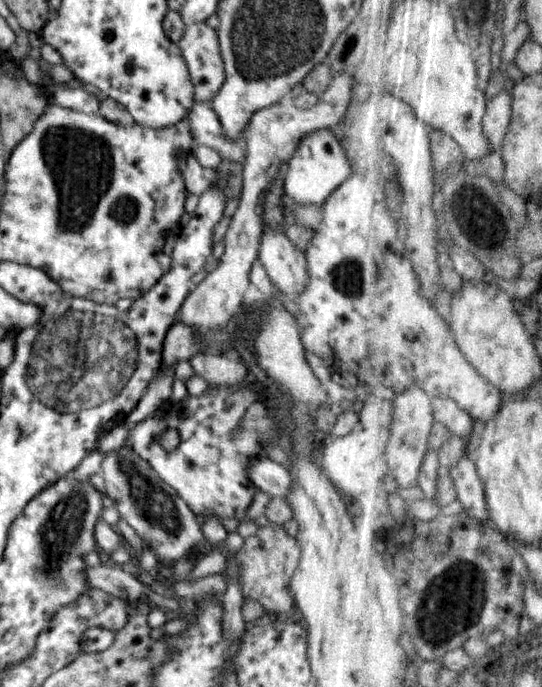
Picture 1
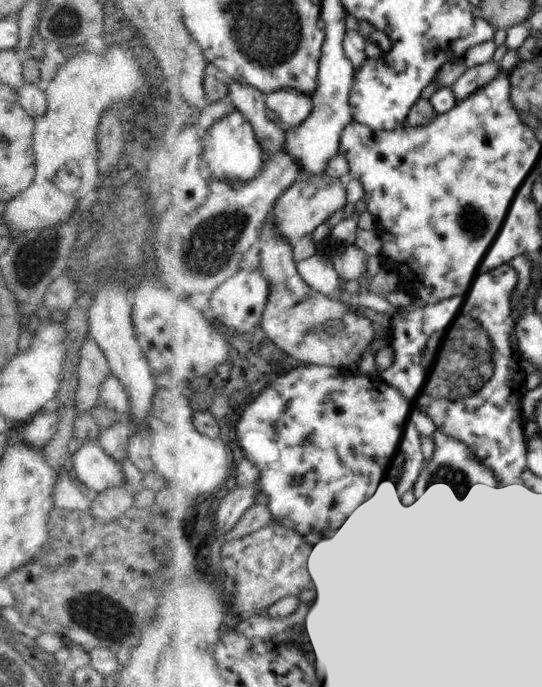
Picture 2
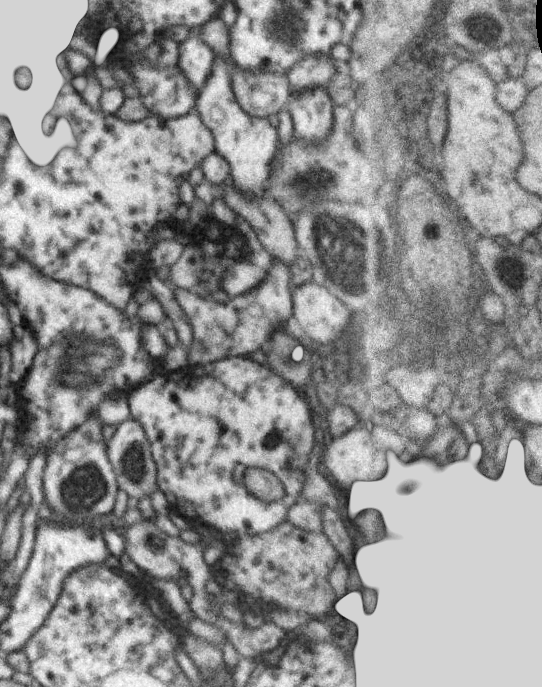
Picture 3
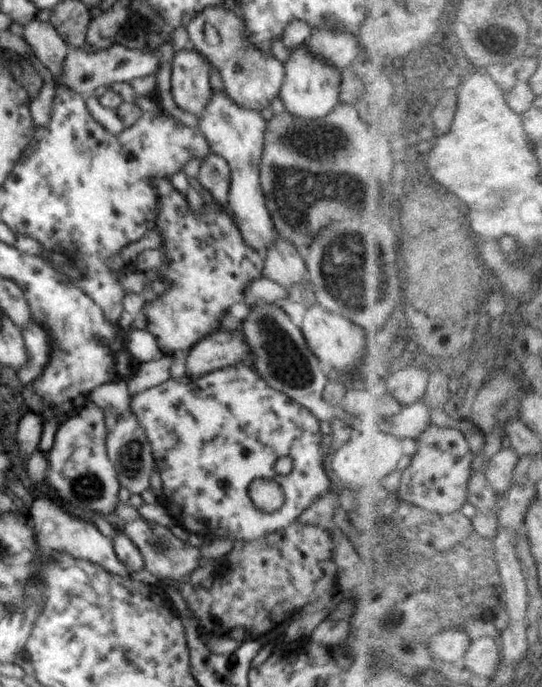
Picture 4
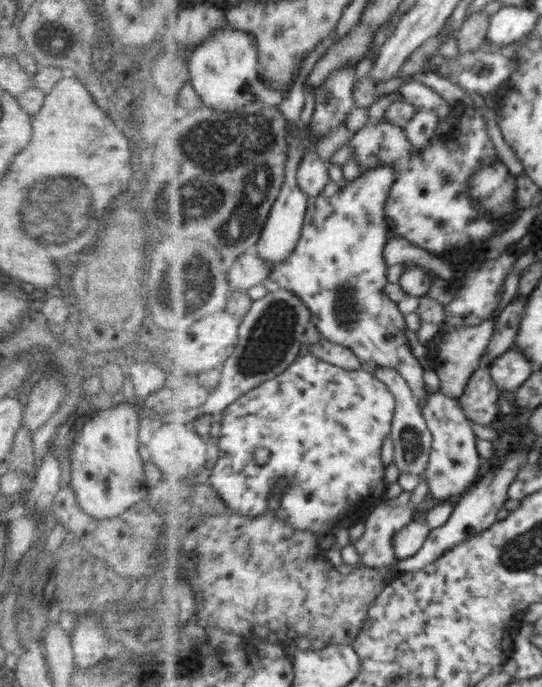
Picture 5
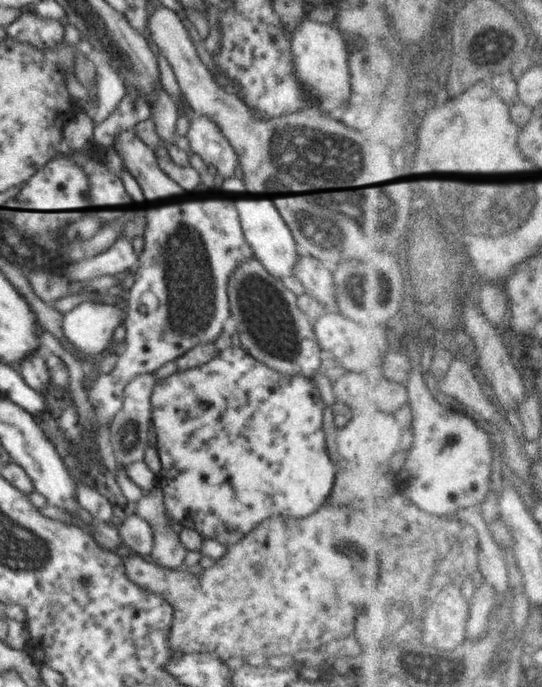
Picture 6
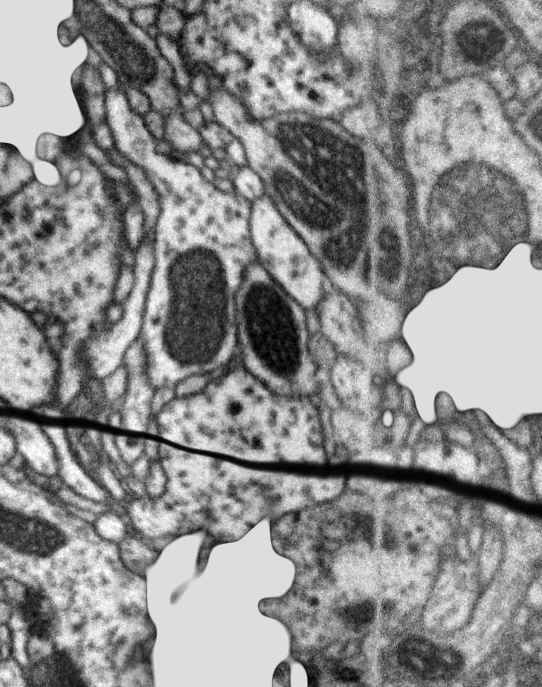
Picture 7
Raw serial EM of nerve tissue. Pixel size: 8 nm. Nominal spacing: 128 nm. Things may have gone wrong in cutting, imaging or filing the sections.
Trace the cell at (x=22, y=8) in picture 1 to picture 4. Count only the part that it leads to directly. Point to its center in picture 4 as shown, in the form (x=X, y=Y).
(x=70, y=17)

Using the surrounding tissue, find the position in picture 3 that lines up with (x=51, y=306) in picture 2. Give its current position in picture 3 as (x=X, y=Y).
(x=493, y=305)

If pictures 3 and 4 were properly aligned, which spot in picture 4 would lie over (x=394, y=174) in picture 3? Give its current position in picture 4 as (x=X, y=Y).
(x=397, y=171)

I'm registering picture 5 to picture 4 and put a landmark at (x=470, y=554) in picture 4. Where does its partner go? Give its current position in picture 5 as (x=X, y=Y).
(x=75, y=557)

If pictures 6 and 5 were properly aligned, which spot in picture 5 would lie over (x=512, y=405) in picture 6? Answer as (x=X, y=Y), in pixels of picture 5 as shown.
(x=44, y=405)

